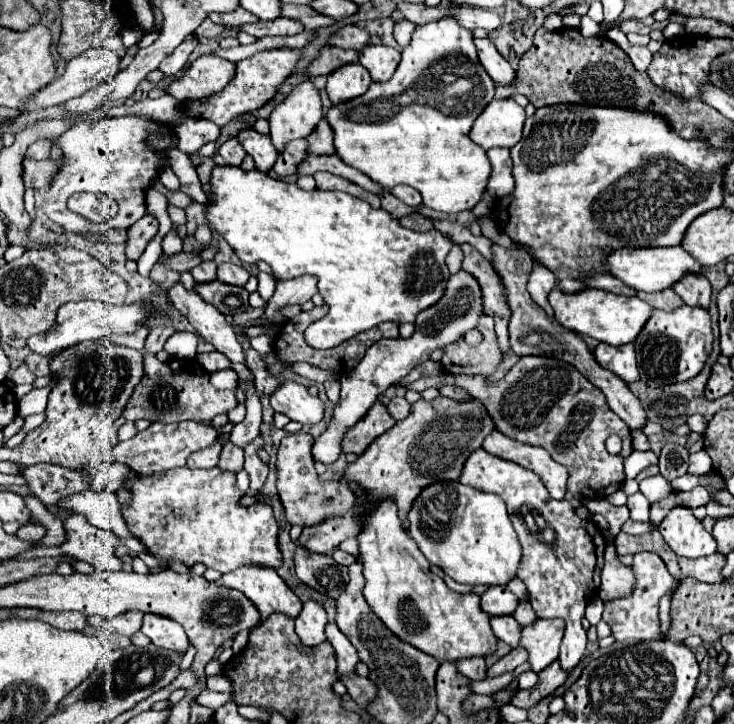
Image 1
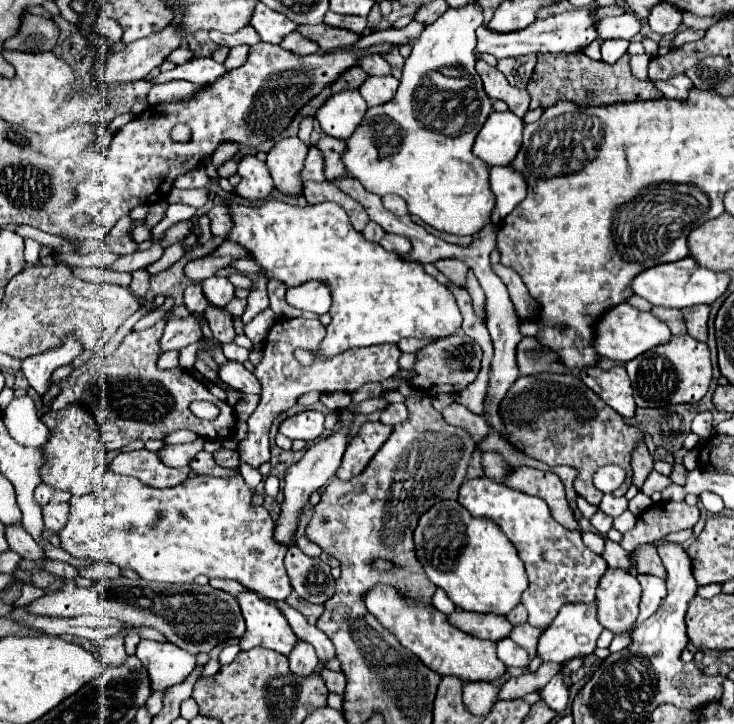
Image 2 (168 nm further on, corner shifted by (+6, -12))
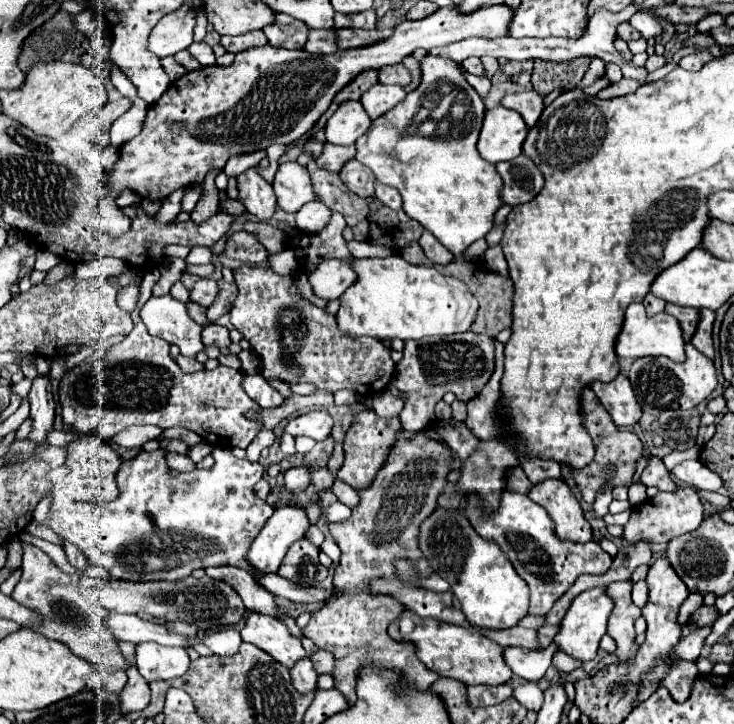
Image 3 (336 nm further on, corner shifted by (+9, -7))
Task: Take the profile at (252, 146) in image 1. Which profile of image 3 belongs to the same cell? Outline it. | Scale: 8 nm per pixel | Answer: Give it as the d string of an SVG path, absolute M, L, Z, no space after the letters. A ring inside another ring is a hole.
M248 169L238 177L240 201L246 205L248 213L252 213L260 221L270 221L276 211L276 195L270 183L266 183L254 169Z

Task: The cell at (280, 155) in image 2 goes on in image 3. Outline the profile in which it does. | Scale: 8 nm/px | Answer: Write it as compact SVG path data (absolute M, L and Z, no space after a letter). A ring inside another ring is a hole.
M282 163L278 167L274 179L274 193L278 197L278 205L286 213L296 213L302 205L318 201L306 167L298 163Z

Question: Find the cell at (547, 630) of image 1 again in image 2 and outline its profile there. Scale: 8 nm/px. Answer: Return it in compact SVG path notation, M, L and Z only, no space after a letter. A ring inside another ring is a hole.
M567 604L559 610L559 616L553 620L553 624L541 632L537 644L537 656L541 658L541 662L557 662L557 664L577 656L587 656L595 650L595 642L601 630L603 626L597 620L595 604Z

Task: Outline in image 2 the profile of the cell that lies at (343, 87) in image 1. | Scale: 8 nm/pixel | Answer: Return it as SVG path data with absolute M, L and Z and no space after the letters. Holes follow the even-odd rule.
M341 90L337 94L331 94L321 104L315 118L319 120L325 134L347 140L347 136L355 132L365 110L367 104L357 90Z

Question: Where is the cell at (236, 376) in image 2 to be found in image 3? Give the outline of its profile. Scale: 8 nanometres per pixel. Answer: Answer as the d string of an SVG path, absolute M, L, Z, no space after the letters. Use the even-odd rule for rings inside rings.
M256 373L256 375L244 375L244 383L242 383L244 391L264 409L268 407L280 407L284 403L284 397L268 385L268 381Z

